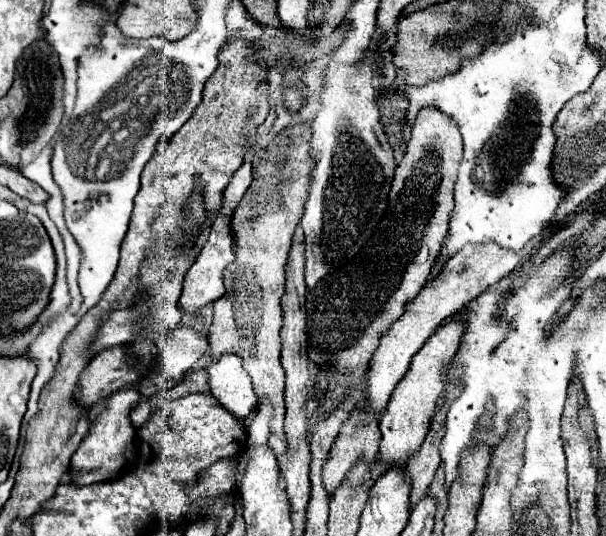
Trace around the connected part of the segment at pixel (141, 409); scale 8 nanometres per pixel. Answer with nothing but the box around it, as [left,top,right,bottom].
[130,401,152,429]

